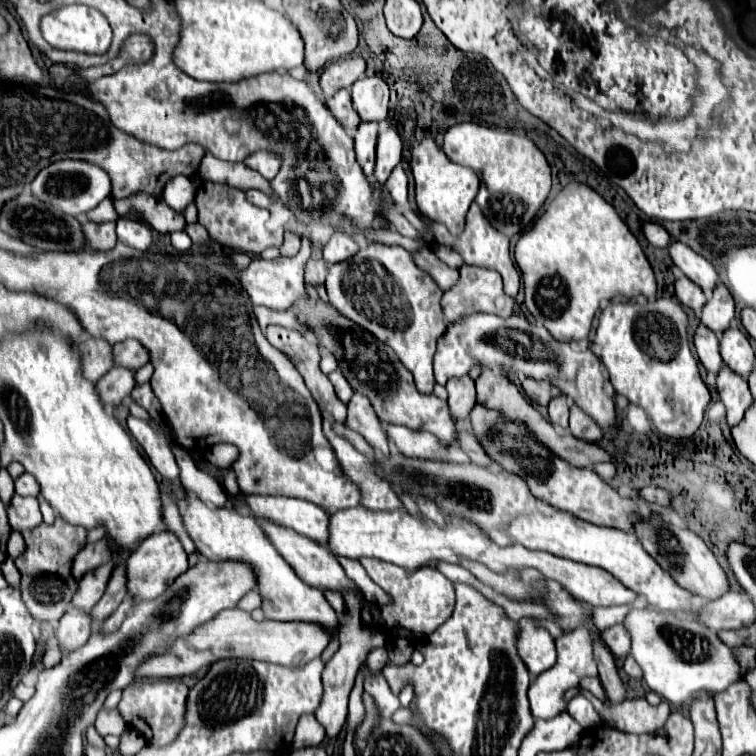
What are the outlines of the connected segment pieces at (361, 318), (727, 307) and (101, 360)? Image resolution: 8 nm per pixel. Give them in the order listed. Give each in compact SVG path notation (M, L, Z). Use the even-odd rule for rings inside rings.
M371 242L361 248L353 258L331 264L327 276L329 302L337 312L349 316L355 324L361 324L367 332L373 332L383 344L391 346L397 358L413 372L419 392L431 394L435 386L433 378L433 354L437 336L445 332L441 296L443 290L435 284L427 272L419 270L409 252L401 246L385 246Z
M723 282L717 284L717 288L713 288L711 298L707 300L703 314L701 314L701 322L713 330L715 334L721 334L729 328L729 322L735 316L735 304L733 298L729 294L729 290L725 288Z
M87 338L79 344L81 374L85 376L85 380L97 382L105 376L105 372L109 372L109 368L113 368L111 350L111 344L97 338Z

